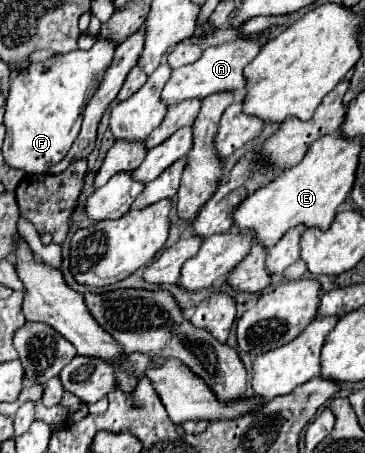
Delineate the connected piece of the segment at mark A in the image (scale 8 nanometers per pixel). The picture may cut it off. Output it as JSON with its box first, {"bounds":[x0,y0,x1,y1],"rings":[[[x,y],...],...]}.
{"bounds":[162,34,266,106],"rings":[[[258,34],[252,38],[242,38],[242,40],[234,40],[222,46],[210,46],[204,50],[202,58],[194,64],[188,64],[184,68],[172,70],[170,80],[166,82],[164,90],[162,90],[162,102],[166,106],[174,106],[180,104],[182,100],[188,98],[206,98],[208,94],[214,92],[224,92],[224,90],[234,90],[234,92],[242,92],[244,90],[244,66],[258,54],[258,50],[262,48],[262,44],[266,42],[266,34]]]}

